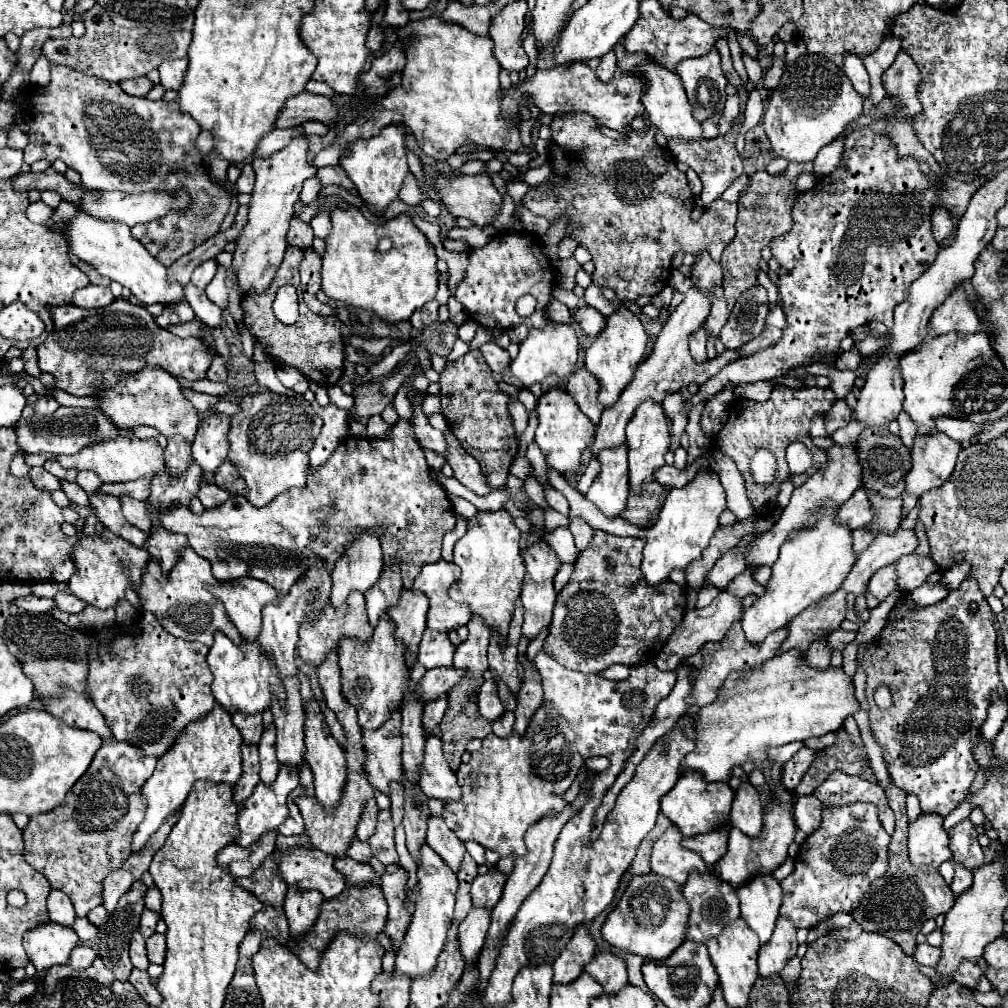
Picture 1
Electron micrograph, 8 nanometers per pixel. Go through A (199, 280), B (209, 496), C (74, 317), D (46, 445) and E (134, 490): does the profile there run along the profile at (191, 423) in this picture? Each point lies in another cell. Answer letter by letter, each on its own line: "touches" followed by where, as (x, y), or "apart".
A: apart
B: apart
C: touches (138, 371)
D: touches (108, 417)
E: apart

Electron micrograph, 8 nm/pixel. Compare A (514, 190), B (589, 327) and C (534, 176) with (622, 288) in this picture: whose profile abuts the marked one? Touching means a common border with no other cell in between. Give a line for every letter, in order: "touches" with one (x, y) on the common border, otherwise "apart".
A: touches (525, 194)
B: apart
C: touches (549, 176)

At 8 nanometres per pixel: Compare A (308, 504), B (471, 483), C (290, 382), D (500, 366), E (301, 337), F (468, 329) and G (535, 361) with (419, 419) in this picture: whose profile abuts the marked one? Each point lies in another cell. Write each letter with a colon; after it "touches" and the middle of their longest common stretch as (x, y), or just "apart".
A: touches (415, 436)
B: touches (445, 444)
C: apart
D: apart
E: apart
F: apart
G: apart

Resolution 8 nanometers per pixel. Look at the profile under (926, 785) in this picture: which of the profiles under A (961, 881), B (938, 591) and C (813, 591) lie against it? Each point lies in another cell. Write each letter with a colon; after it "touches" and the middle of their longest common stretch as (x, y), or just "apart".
A: apart
B: touches (927, 605)
C: apart

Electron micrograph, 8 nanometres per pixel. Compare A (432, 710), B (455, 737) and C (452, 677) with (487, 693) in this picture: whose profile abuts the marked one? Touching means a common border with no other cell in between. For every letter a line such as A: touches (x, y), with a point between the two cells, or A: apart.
A: apart
B: touches (479, 708)
C: apart

